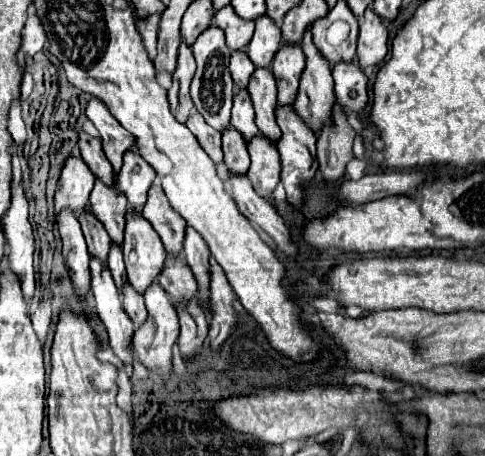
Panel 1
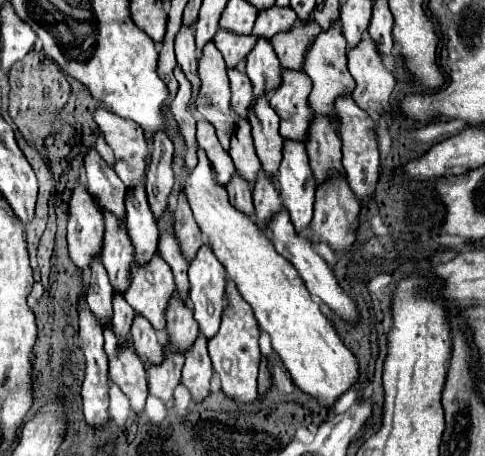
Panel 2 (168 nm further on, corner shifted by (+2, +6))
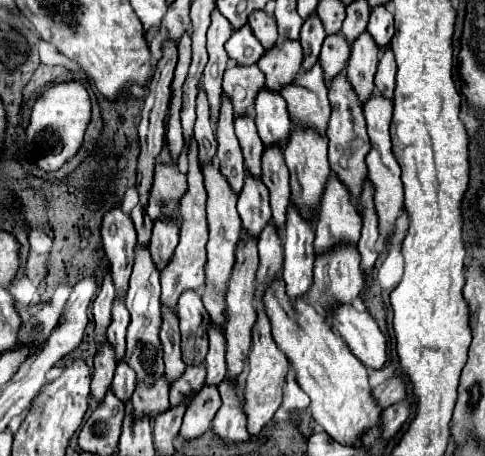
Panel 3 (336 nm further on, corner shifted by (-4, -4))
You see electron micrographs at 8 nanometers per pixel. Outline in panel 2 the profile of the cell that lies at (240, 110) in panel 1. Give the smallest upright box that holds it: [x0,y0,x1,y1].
[230,116,262,182]

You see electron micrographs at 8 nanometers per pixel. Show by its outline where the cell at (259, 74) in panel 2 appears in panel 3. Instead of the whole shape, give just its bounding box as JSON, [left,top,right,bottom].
[256,90,292,148]

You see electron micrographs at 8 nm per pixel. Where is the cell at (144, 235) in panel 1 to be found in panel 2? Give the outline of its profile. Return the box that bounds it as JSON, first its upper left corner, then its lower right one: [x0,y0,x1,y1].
[124,252,174,330]

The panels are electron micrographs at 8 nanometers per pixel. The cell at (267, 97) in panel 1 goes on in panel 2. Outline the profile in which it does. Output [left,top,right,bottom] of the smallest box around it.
[250,96,282,176]

